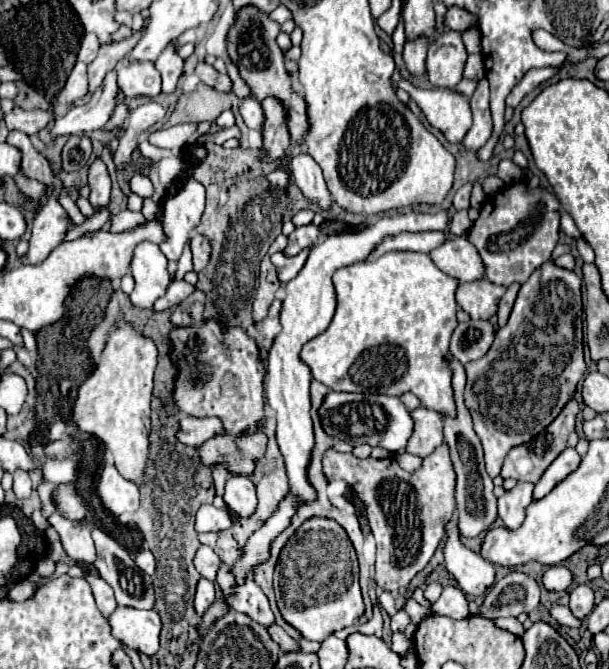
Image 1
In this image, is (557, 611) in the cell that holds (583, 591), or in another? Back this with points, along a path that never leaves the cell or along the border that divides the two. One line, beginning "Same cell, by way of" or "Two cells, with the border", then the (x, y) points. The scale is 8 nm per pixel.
Two cells, with the border (569, 606), (570, 610), (572, 611), (572, 614), (576, 616), (576, 618), (579, 618), (581, 621), (584, 621)

